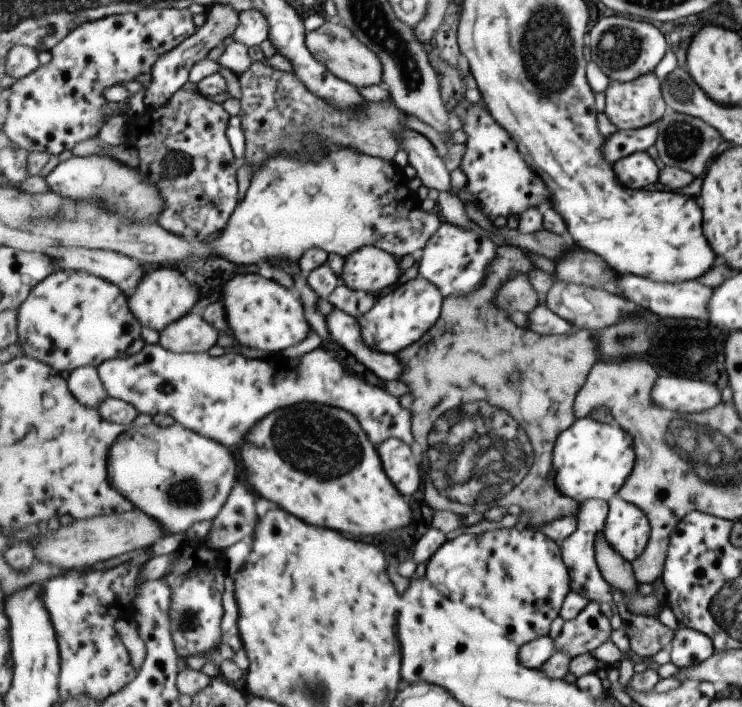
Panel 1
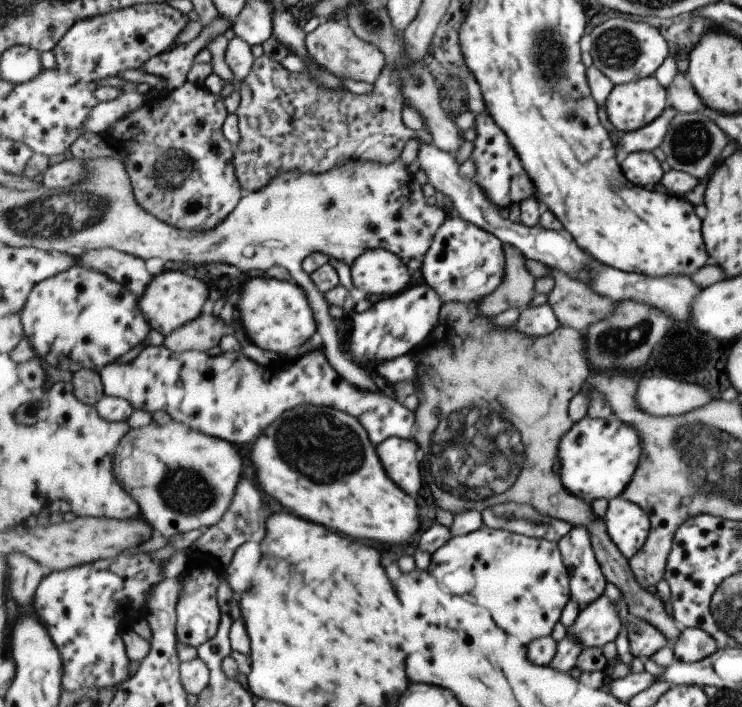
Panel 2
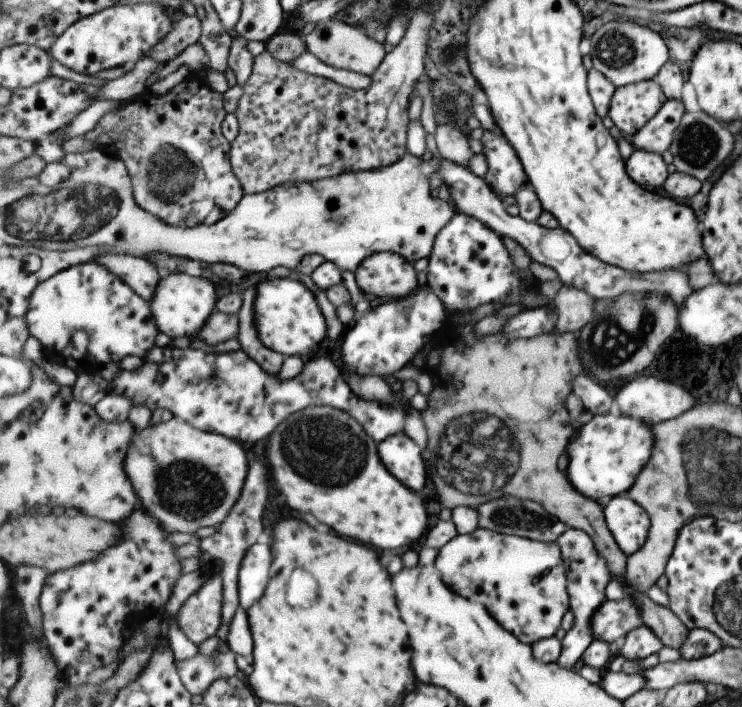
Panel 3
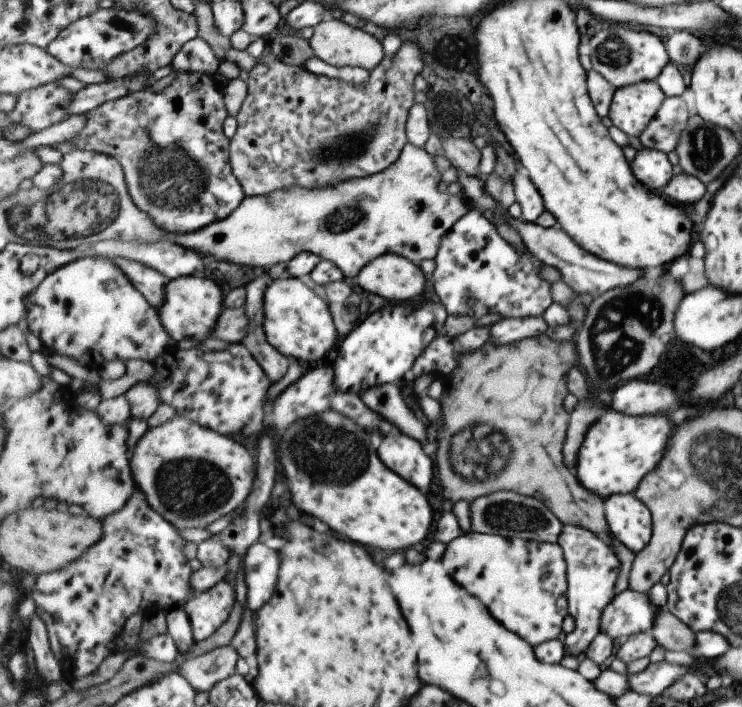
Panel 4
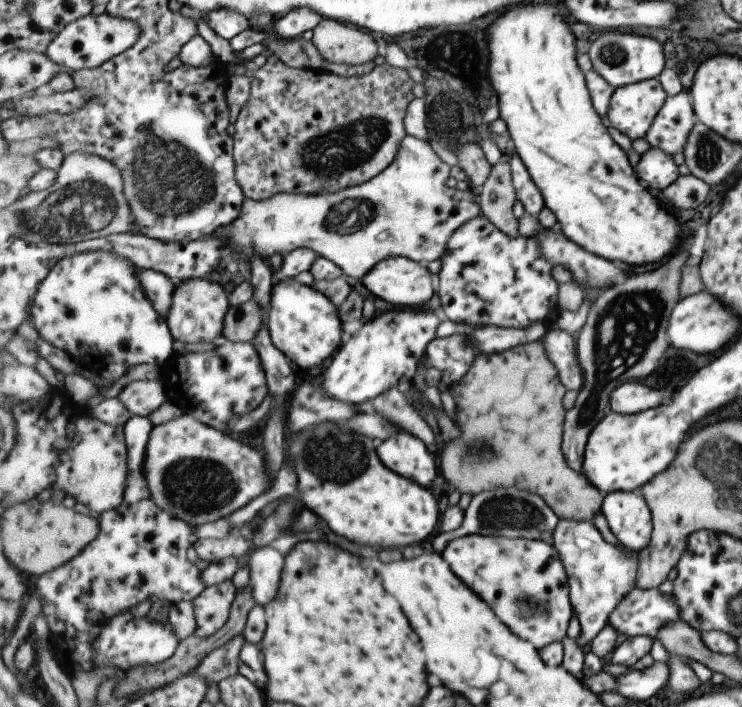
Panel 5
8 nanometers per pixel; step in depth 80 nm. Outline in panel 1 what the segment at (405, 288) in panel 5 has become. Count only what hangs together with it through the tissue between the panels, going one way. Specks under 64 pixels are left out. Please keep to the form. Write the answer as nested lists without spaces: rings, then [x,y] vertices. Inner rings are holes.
[[[369,245],[355,251],[349,259],[345,259],[340,274],[341,284],[353,290],[365,290],[374,295],[386,288],[393,290],[397,286],[399,276],[399,260],[395,255],[385,252],[382,248]]]

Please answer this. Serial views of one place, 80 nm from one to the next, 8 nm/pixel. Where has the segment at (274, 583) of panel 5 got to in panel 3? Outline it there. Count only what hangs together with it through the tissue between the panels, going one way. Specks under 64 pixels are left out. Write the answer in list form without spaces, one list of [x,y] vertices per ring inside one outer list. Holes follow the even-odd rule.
[[[267,539],[255,543],[245,553],[238,574],[238,591],[241,607],[248,608],[263,596],[269,570],[271,570],[271,548],[267,546]]]

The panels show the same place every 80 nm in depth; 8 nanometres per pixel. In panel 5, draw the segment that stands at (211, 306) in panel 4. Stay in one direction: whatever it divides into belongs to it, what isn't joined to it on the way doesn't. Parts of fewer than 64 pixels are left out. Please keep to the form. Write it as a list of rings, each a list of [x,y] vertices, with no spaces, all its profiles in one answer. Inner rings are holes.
[[[205,279],[186,280],[175,287],[166,321],[175,340],[185,343],[209,343],[217,336],[223,336],[224,320],[230,308],[230,297],[227,297],[221,284]]]

